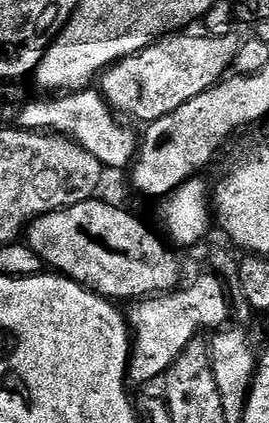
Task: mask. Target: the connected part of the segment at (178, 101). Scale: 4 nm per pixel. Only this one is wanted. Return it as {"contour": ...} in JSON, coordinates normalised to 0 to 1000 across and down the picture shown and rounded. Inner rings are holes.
{"contour":[[[877,76],[825,90],[773,83],[673,85],[688,83],[617,83],[572,97],[532,121],[483,135],[461,135],[454,144],[431,144],[424,154],[405,156],[387,173],[372,175],[368,217],[439,279],[476,281],[483,288],[528,286],[528,298],[546,300],[569,286],[606,281],[606,272],[636,272],[651,262],[665,262],[665,253],[680,253],[680,243],[710,243],[710,234],[725,234],[725,225],[755,225],[755,215],[770,215],[788,201],[825,199],[833,182],[822,180],[866,163],[866,142],[888,121],[900,90]]]}

